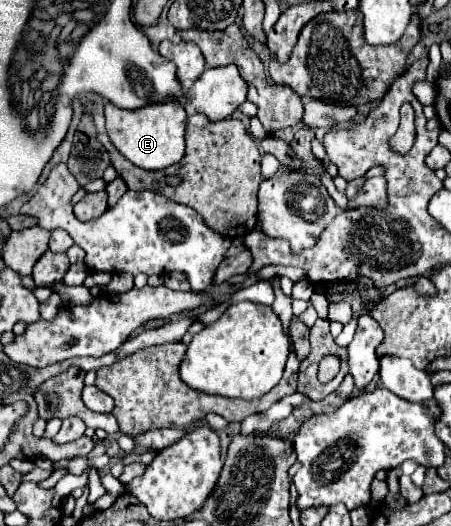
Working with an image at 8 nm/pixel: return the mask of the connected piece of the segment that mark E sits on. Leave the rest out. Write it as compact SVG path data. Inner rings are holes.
M166 101L138 111L126 111L112 103L106 103L104 113L106 113L106 131L112 145L136 167L146 171L166 169L184 157L186 109L180 101Z

